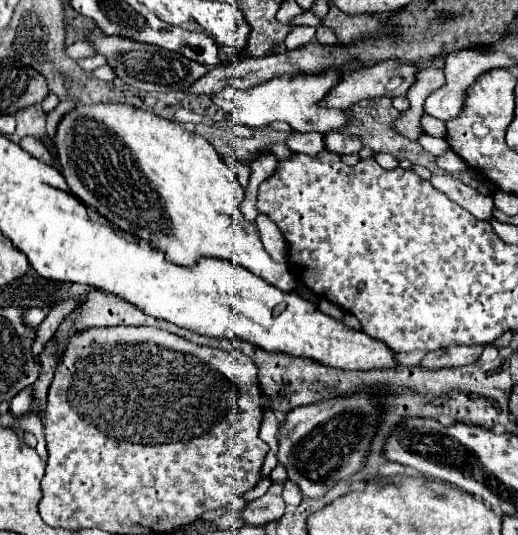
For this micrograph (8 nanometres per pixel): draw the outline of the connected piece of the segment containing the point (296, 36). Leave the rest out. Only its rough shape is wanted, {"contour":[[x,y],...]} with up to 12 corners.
{"contour":[[294,28],[286,36],[288,50],[300,48],[314,41],[316,28]]}

